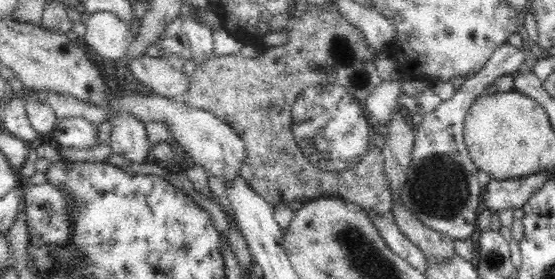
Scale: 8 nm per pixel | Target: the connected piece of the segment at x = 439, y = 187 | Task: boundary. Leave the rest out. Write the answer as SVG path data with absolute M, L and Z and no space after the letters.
M511 44L502 45L499 50L493 52L490 60L486 62L485 68L482 68L473 78L459 82L458 89L453 94L453 98L443 100L433 111L424 114L422 122L419 124L415 133L412 146L411 162L408 166L407 182L404 182L399 197L402 198L402 204L412 217L418 218L420 224L431 228L440 233L446 234L453 239L466 239L473 236L475 232L478 214L482 209L481 186L478 182L479 169L472 161L467 145L464 141L463 124L469 108L475 98L482 94L486 89L491 89L493 82L505 74L513 74L525 66L527 52L522 48L515 48Z

